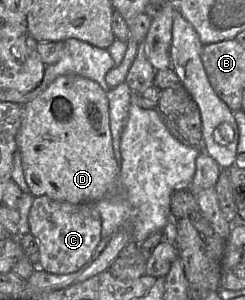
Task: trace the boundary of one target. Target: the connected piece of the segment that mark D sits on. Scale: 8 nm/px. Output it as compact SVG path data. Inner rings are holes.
M77 75L55 79L40 95L23 106L16 142L24 177L33 197L48 196L71 204L126 197L126 189L119 181L120 171L112 146L107 93L97 82Z

